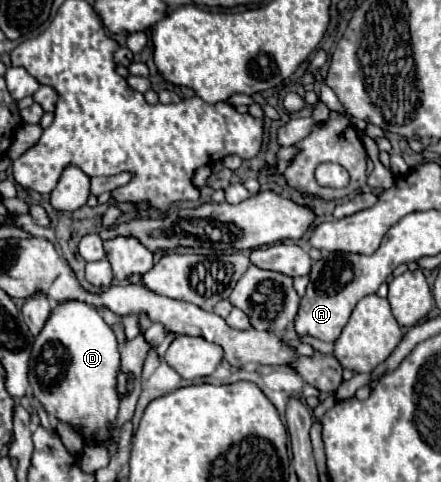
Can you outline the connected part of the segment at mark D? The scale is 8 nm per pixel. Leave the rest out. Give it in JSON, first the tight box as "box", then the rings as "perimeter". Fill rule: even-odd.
{"box":[29,302,119,448],"perimeter":[[[81,302],[57,304],[49,320],[45,322],[45,328],[35,338],[29,368],[31,368],[29,384],[33,388],[33,394],[41,402],[41,406],[47,410],[49,416],[75,428],[87,444],[91,442],[105,448],[111,446],[113,442],[111,424],[115,422],[117,410],[119,410],[119,392],[117,392],[119,346],[117,346],[117,338],[113,330],[103,322],[103,318],[93,306],[81,304]]]}

